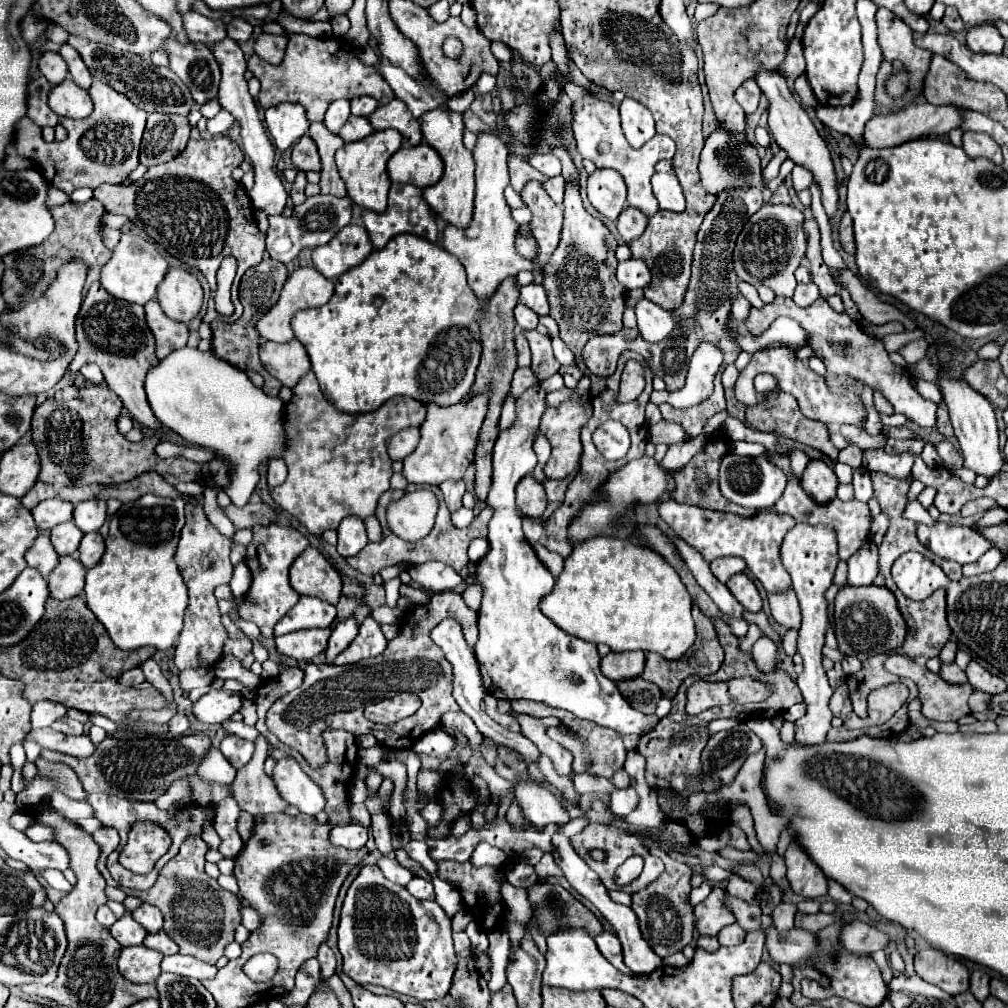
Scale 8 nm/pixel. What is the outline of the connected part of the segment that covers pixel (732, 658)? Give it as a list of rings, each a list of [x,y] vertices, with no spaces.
[[[712,619],[712,623],[716,627],[716,633],[720,637],[720,645],[724,649],[724,663],[722,663],[722,667],[716,675],[704,677],[704,679],[726,681],[726,679],[732,679],[732,677],[754,677],[758,681],[762,677],[760,671],[754,667],[750,653],[742,653],[738,649],[738,639],[732,637],[728,625],[724,625],[720,619]]]

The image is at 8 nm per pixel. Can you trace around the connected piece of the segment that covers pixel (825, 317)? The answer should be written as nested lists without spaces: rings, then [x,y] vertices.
[[[776,297],[772,303],[764,305],[762,309],[752,307],[746,317],[746,327],[750,333],[764,333],[768,329],[768,325],[771,325],[779,315],[798,321],[804,329],[808,329],[808,333],[812,333],[810,347],[814,349],[814,353],[818,357],[822,357],[828,373],[840,375],[840,377],[854,377],[858,383],[864,383],[864,385],[872,387],[874,391],[880,391],[892,403],[896,413],[904,413],[910,421],[914,421],[918,425],[936,425],[936,403],[922,399],[918,395],[918,391],[914,389],[906,369],[904,369],[904,373],[900,373],[900,367],[896,367],[890,361],[882,341],[860,331],[856,321],[850,319],[846,313],[836,313],[826,303],[826,299],[818,299],[810,307],[800,309],[792,299]]]

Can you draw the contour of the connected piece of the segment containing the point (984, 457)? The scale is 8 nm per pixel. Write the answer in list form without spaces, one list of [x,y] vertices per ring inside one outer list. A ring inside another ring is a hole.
[[[940,377],[940,393],[942,393],[942,401],[948,407],[950,413],[950,423],[954,427],[954,435],[958,439],[962,457],[964,457],[964,467],[972,469],[978,475],[984,477],[994,477],[1000,467],[1002,467],[1002,451],[998,447],[998,425],[996,425],[996,415],[994,415],[994,407],[990,405],[990,401],[978,393],[976,389],[972,389],[964,379],[958,377]]]

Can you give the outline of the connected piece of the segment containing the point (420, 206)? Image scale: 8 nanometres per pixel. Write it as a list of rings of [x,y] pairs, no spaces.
[[[394,183],[390,187],[390,193],[388,193],[388,209],[384,213],[374,213],[374,211],[364,211],[362,213],[362,221],[364,221],[364,227],[370,235],[370,241],[374,245],[374,249],[384,249],[386,243],[396,237],[396,235],[402,235],[402,233],[412,233],[412,235],[418,235],[418,237],[424,237],[428,241],[436,241],[436,235],[438,235],[438,223],[436,223],[436,217],[432,213],[432,209],[428,207],[426,201],[422,201],[422,191],[412,187],[412,185],[400,185],[400,183]]]

